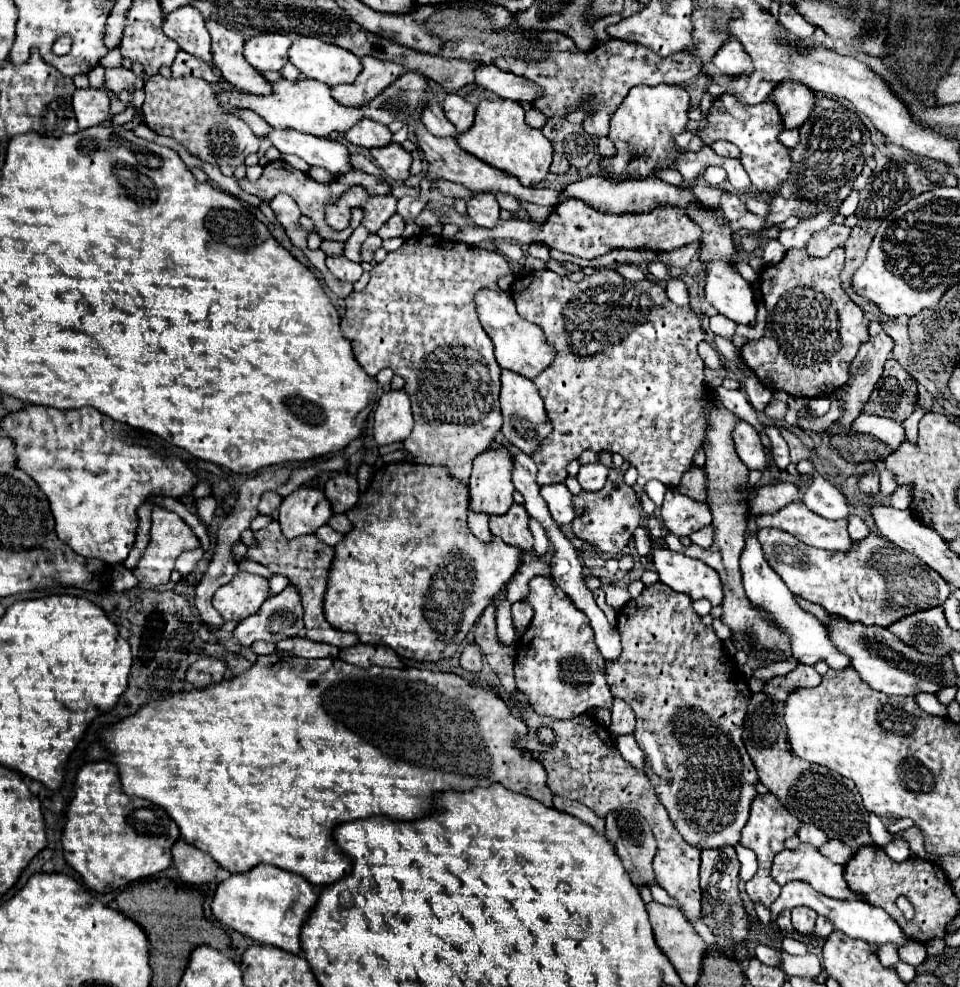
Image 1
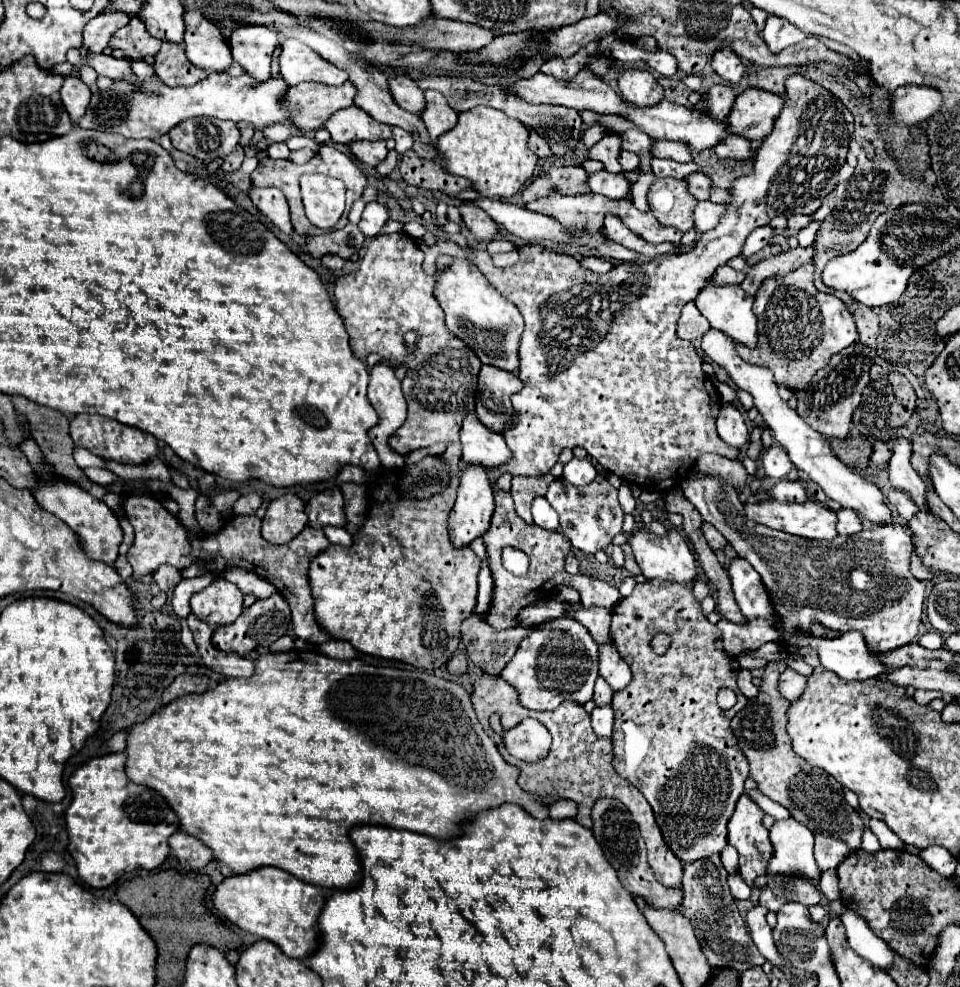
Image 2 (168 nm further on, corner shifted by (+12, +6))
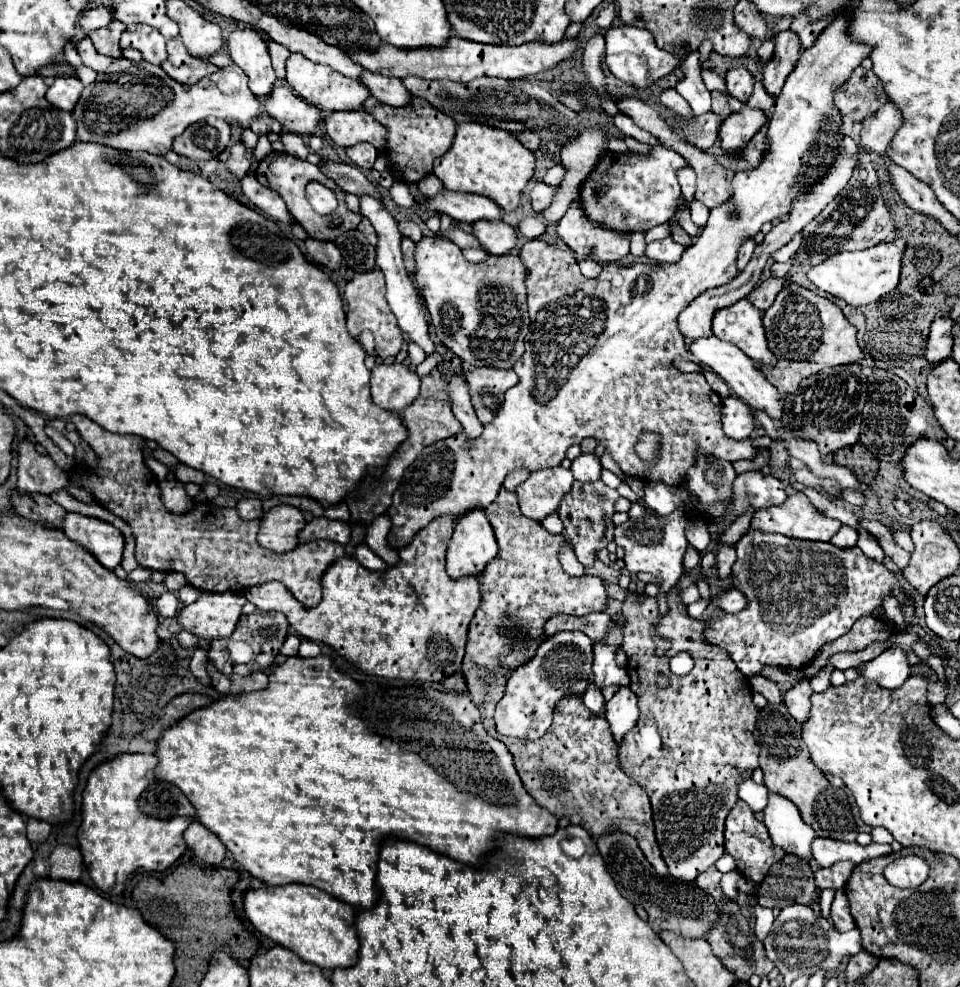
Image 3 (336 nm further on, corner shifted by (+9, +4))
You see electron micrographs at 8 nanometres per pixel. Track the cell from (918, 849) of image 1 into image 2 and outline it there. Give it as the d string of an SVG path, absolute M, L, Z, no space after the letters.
M767 662L761 676L759 694L755 698L749 698L747 706L741 712L737 712L737 716L731 720L731 728L735 730L739 748L743 750L751 766L749 776L757 782L757 788L765 796L785 806L791 812L791 816L805 824L813 834L831 834L833 838L843 840L851 850L855 850L861 846L865 826L859 812L845 802L843 786L835 778L827 776L825 770L809 766L791 750L791 740L785 732L785 712L789 702L777 690L779 674L785 668L785 662Z

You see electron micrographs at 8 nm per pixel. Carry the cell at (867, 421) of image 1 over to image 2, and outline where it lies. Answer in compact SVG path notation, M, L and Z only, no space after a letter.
M873 440L873 454L871 454L871 462L873 462L877 468L885 470L885 468L887 468L887 464L889 464L889 458L891 458L891 456L893 456L893 452L891 452L891 448L889 448L889 444L887 444L887 442Z

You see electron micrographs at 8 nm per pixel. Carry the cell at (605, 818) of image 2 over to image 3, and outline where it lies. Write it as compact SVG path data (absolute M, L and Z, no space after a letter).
M614 832L608 836L602 836L598 840L598 850L608 866L610 876L614 878L620 894L628 898L630 902L638 902L644 906L644 910L650 914L648 924L654 932L670 930L684 938L708 938L708 932L714 928L716 920L720 918L718 902L708 896L702 888L698 888L694 882L680 882L680 880L664 880L654 872L650 862L644 858L642 850L638 848L638 842L624 834Z

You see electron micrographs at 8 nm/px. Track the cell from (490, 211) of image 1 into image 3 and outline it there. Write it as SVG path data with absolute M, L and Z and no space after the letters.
M478 220L474 222L474 236L480 246L492 256L504 256L518 246L518 236L512 224L498 220Z

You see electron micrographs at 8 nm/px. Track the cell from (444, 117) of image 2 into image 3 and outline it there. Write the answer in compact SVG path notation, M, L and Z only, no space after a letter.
M370 96L364 102L362 108L368 114L372 114L386 128L386 154L388 154L388 162L396 170L400 182L406 182L406 184L420 182L424 176L428 176L432 172L434 158L446 154L448 148L452 146L452 138L456 134L456 122L450 116L430 108L426 104L426 100L412 98L408 106L394 108L394 106L378 104L378 100L374 100Z

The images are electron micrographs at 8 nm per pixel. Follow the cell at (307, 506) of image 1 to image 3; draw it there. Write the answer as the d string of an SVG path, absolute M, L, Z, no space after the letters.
M286 504L274 506L260 520L258 544L272 552L290 552L298 546L298 532L304 524L306 520L298 508Z

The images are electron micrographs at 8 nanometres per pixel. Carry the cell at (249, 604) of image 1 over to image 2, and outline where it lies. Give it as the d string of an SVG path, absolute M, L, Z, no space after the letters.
M225 578L213 580L207 588L191 596L191 610L207 624L231 624L243 612L243 592Z

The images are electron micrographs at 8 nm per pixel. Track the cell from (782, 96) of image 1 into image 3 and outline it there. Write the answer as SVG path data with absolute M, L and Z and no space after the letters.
M742 108L740 112L732 112L728 118L724 118L718 130L720 148L724 154L740 154L762 124L766 124L766 114L752 108Z

